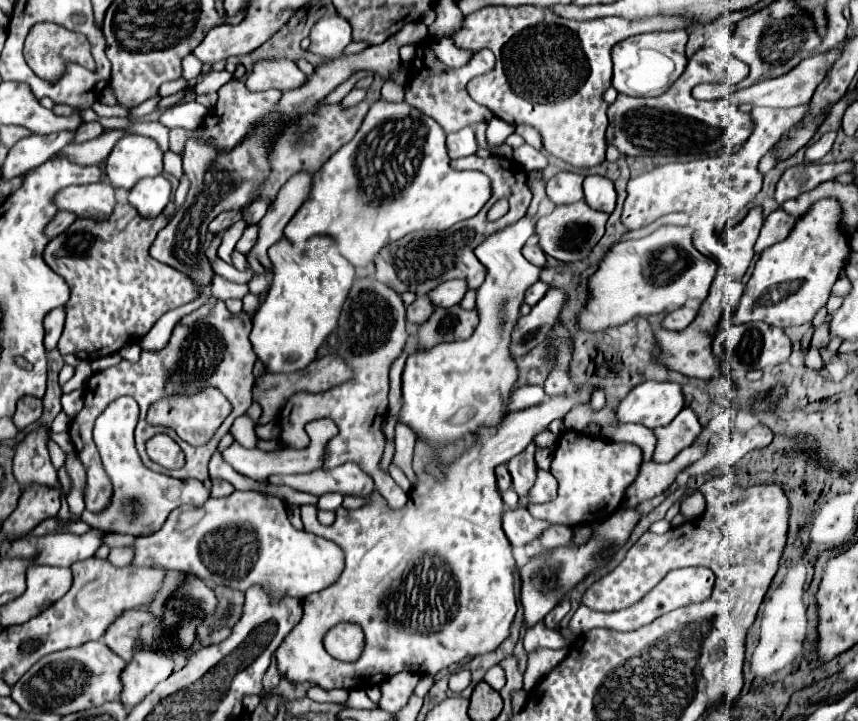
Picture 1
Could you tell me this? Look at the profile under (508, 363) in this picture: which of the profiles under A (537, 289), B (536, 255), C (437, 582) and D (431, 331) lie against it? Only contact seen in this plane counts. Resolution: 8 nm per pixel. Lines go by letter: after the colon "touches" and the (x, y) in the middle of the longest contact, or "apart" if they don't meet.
A: touches (528, 289)
B: touches (527, 258)
C: touches (493, 426)
D: touches (455, 340)

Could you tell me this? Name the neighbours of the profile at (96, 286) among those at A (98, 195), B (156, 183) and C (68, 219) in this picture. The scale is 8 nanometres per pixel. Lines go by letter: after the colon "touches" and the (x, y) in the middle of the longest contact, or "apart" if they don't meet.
A: touches (99, 220)
B: touches (141, 214)
C: touches (66, 229)

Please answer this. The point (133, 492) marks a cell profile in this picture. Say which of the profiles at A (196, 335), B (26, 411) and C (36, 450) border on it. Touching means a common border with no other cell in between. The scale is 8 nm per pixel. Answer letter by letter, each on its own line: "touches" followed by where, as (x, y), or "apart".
A: touches (98, 451)
B: apart
C: apart

